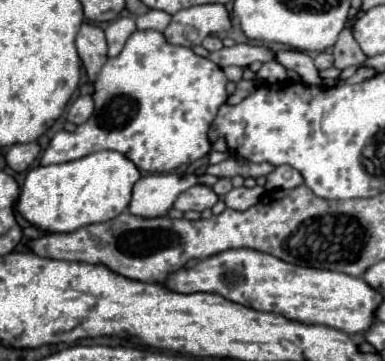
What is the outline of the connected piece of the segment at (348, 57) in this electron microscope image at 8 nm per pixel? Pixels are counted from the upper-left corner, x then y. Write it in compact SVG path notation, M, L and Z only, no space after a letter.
M345 28L339 34L339 40L333 46L333 56L335 56L335 68L339 68L339 70L343 70L347 66L361 66L367 60L367 56L361 52L359 44L353 40L351 28Z

